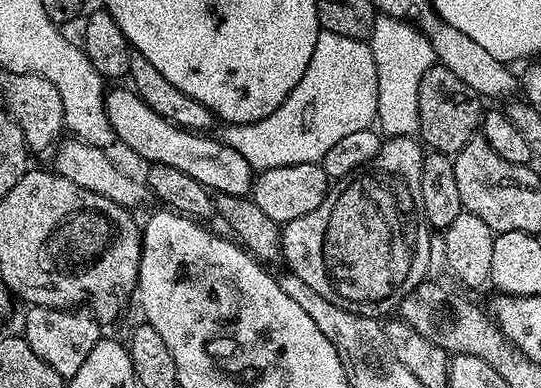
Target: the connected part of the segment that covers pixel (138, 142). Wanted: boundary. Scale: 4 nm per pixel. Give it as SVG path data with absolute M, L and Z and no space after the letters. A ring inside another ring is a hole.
M110 88L105 95L105 110L116 140L127 145L147 163L175 167L191 176L216 194L236 197L248 196L252 192L255 170L247 159L227 147L222 141L208 134L197 134L181 129L156 115L133 90ZM126 89L126 90L125 90Z

